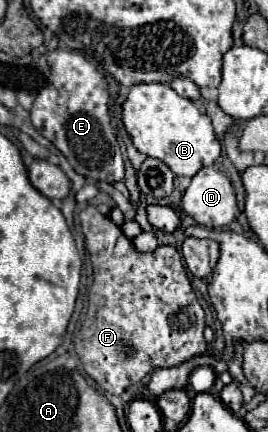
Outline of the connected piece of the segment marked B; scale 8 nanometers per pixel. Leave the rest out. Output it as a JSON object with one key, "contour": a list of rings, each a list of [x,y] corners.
{"contour":[[[135,84],[123,104],[123,124],[135,148],[165,162],[175,176],[193,178],[203,166],[213,166],[221,154],[211,118],[195,102],[173,92],[169,84]]]}

